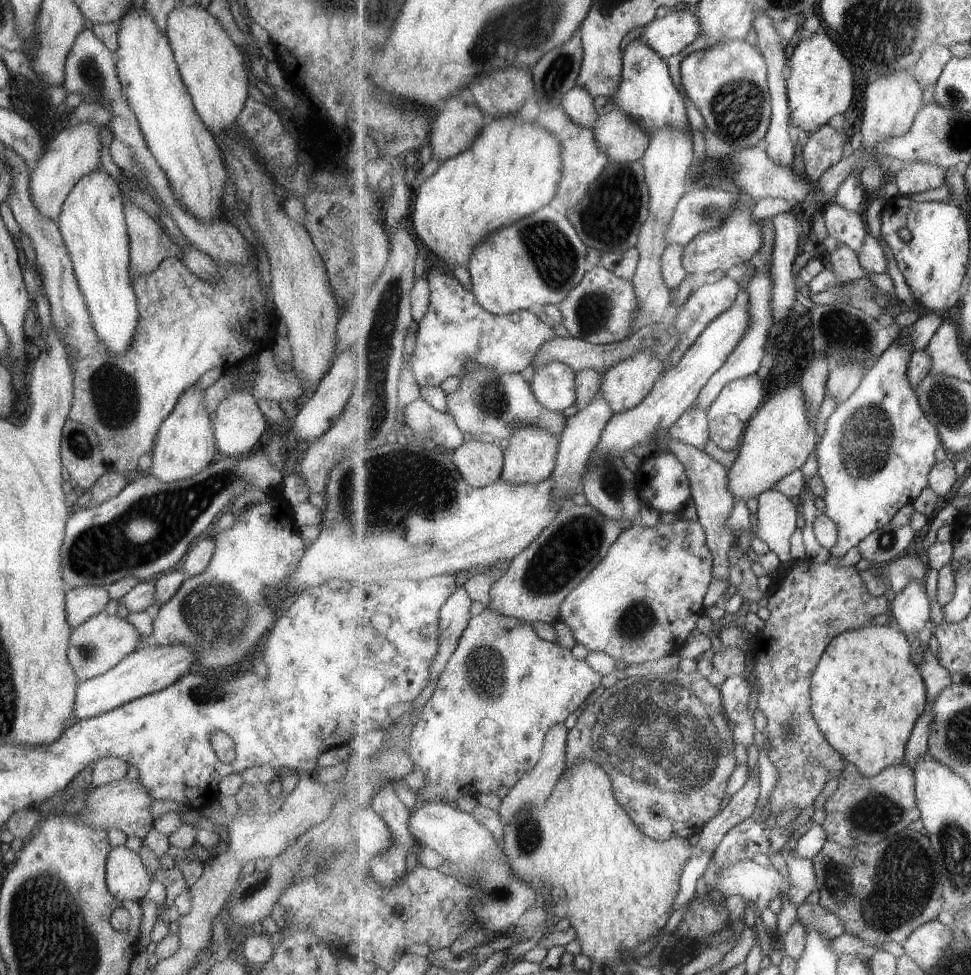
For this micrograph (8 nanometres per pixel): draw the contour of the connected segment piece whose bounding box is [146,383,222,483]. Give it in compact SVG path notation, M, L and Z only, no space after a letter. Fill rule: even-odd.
M195 385L184 392L172 413L160 424L151 451L152 466L146 471L162 483L191 478L222 458L215 444L212 414L207 412L203 404L205 391L198 390Z

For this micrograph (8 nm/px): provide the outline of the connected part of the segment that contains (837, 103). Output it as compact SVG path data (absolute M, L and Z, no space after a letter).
M818 32L806 42L801 42L791 58L789 78L790 110L795 132L805 130L810 135L838 114L848 112L856 98L856 76L854 66L840 48L840 44L828 32Z

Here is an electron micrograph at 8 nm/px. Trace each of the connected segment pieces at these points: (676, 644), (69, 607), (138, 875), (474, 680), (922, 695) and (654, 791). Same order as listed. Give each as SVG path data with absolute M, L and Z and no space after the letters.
M700 518L697 522L679 520L676 524L666 524L661 520L654 527L637 521L624 531L604 562L564 600L562 620L573 631L577 644L588 646L590 652L606 652L621 666L658 661L670 654L679 654L707 612L704 598L710 592L716 564L708 542L708 533Z
M77 587L65 594L65 610L68 625L72 630L86 620L105 611L111 599L106 587Z
M126 846L111 848L104 878L108 891L117 900L131 902L141 902L152 882L139 854Z
M486 608L480 615L472 617L469 629L462 636L458 650L450 659L450 664L448 664L446 672L442 674L436 692L425 706L422 720L420 720L412 734L412 742L410 742L408 753L416 767L421 768L426 775L426 786L418 790L419 804L425 804L437 799L454 803L460 797L467 795L478 797L480 794L497 794L500 787L506 787L511 790L518 786L520 780L524 776L528 776L540 764L540 760L543 759L543 750L544 745L547 743L548 733L558 724L565 724L568 717L572 716L576 710L578 711L580 706L582 707L584 702L590 698L590 695L594 694L602 686L602 680L604 680L604 676L600 672L596 672L596 669L592 668L592 665L587 660L578 660L574 656L572 649L544 640L538 634L533 622L524 622L524 620L519 618L504 616L504 614L500 614L500 612L492 610L492 608Z
M870 624L843 632L828 646L828 650L824 654L824 658L820 661L820 666L818 666L818 672L814 674L812 700L815 716L820 723L820 728L824 729L824 734L828 737L830 744L836 750L839 750L849 763L854 763L856 766L859 766L864 775L867 777L875 777L887 768L894 765L901 765L904 762L904 758L907 756L908 744L911 742L912 733L916 730L920 718L922 718L922 715L928 708L929 698L927 680L924 678L921 668L914 661L914 648L908 634L902 630L896 630L889 625Z
M682 669L674 670L670 673L666 673L662 677L658 678L658 676L650 674L646 676L646 679L637 676L637 677L628 677L625 678L620 675L618 682L611 688L606 689L605 693L593 704L589 705L587 709L581 714L576 726L570 731L570 742L568 742L568 754L566 754L566 770L564 770L564 774L562 776L566 776L566 772L570 770L570 768L574 768L580 760L592 760L592 762L596 762L599 764L610 774L610 778L612 778L612 782L614 782L614 792L616 792L616 798L618 798L618 802L624 806L624 810L630 813L632 816L632 820L636 822L636 826L645 832L648 836L655 838L657 841L666 841L670 840L672 836L680 837L680 838L692 838L692 836L696 836L696 834L701 834L701 832L705 829L709 822L712 822L719 814L722 812L722 808L724 808L724 800L726 800L728 796L728 784L730 784L730 778L732 778L732 774L738 770L738 760L736 760L736 737L734 736L734 729L730 728L730 719L728 716L728 712L726 712L726 707L724 704L724 695L722 689L718 688L718 686L714 686L710 680L708 680L707 676L703 676L699 671L695 672L684 672Z

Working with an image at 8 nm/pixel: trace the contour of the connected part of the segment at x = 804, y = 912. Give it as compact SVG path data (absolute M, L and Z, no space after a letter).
M806 901L799 907L798 916L802 918L808 930L820 928L830 938L836 939L848 933L844 920L836 912L824 908L821 903L810 904Z

